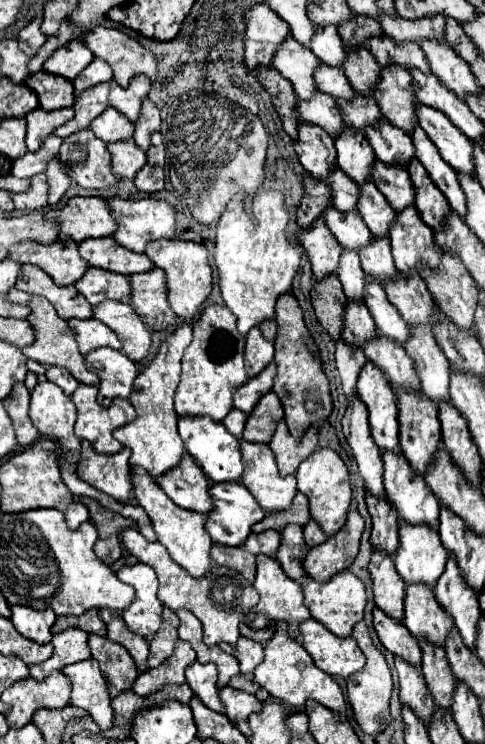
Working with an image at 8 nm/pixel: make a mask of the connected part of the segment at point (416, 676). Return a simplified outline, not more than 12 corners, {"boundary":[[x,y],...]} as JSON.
{"boundary":[[395,659],[401,705],[425,725],[435,713],[421,671]]}

